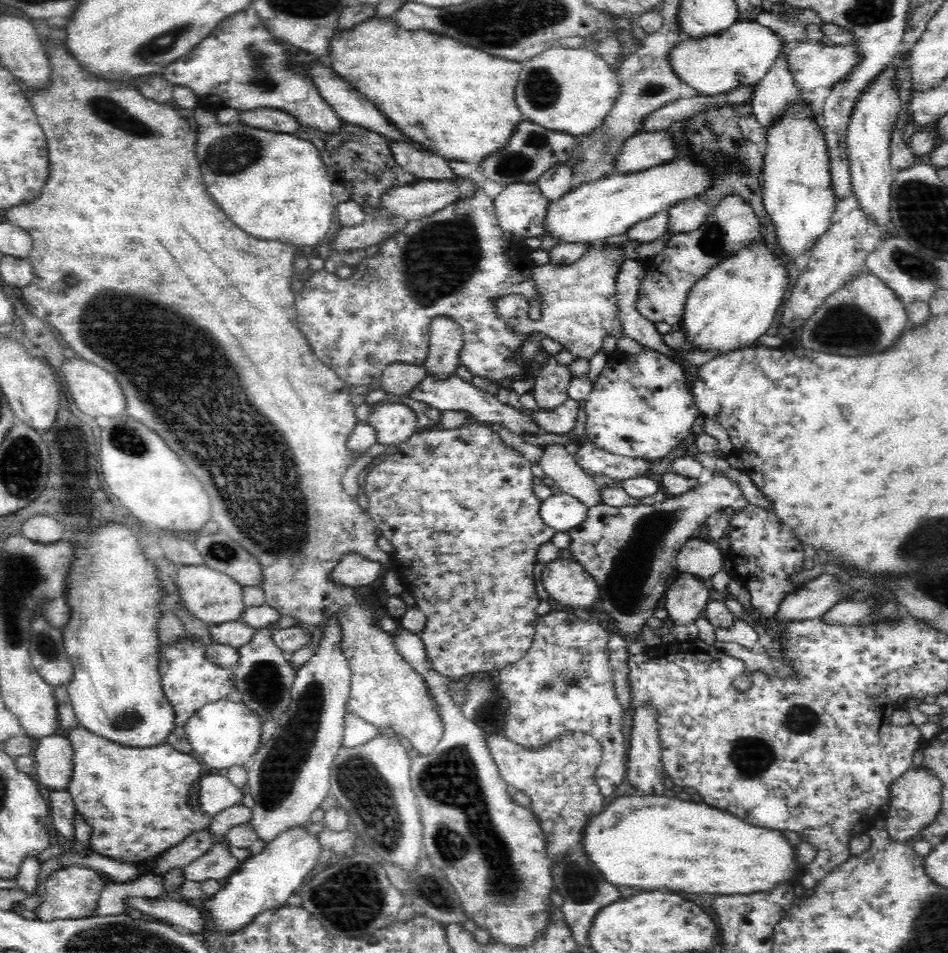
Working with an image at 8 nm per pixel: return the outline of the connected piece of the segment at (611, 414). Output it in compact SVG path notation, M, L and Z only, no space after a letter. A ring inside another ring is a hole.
M648 350L642 354L618 352L607 359L597 380L593 382L592 392L585 398L586 435L584 439L600 451L612 455L656 461L670 453L672 446L677 448L691 434L696 418L702 416L690 389L691 381L684 374L682 364L671 360L668 355Z

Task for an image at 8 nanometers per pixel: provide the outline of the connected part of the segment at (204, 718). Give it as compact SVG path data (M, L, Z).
M237 697L206 704L191 716L184 730L192 745L192 756L210 768L223 771L234 765L248 765L256 750L261 747L262 719Z

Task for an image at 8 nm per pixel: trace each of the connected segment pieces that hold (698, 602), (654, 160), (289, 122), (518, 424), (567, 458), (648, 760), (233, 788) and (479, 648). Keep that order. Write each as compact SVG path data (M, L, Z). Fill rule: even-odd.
M681 573L666 589L664 607L672 617L672 621L682 624L691 624L694 628L695 620L704 613L705 606L710 600L710 590L704 585L704 579L690 573Z
M666 130L640 132L628 138L619 156L616 156L616 173L633 173L654 165L672 161L676 154L674 136Z
M254 108L252 111L241 112L239 120L252 128L263 128L286 134L288 132L292 134L296 130L296 124L301 124L287 112L280 111L279 108Z
M426 374L426 378L420 384L414 386L406 396L418 400L418 402L424 402L430 407L434 406L439 411L469 412L471 417L477 421L488 422L490 425L498 424L498 426L504 426L506 430L516 432L516 434L532 434L532 436L534 434L542 434L540 425L532 417L500 402L495 395L478 389L472 382L465 381L457 374L448 376L448 379L436 379L436 376Z
M554 444L552 447L548 446L543 452L540 461L534 464L541 466L544 473L556 481L556 487L562 489L563 493L574 496L587 507L602 504L601 487L575 462L575 458L568 454L564 445Z
M650 703L637 704L631 727L626 777L641 794L662 794L662 790L664 790L664 769L661 764L658 720L659 712L654 705Z
M223 773L207 774L196 786L194 801L200 803L204 811L214 816L218 812L235 805L240 805L246 792L232 783Z
M470 422L470 426L461 426L452 428L452 430L440 428L438 424L430 424L424 432L414 432L409 438L410 440L405 440L401 444L402 449L397 455L387 457L384 462L372 467L366 474L364 492L369 500L367 512L375 522L379 534L396 548L390 562L394 562L398 566L396 572L402 580L404 590L410 592L418 600L420 608L428 616L440 614L440 622L426 622L426 626L418 631L418 635L424 641L424 648L426 648L428 660L432 663L432 669L436 669L436 672L453 680L458 680L466 675L474 675L476 672L500 671L502 668L523 659L532 646L535 626L539 619L536 608L541 601L536 593L536 583L532 570L538 563L540 546L546 542L551 542L557 532L540 517L539 510L542 500L534 496L534 482L532 482L534 474L530 470L533 464L518 454L516 450L508 448L494 430L490 430L489 426L482 426L482 424ZM418 578L424 582L424 586L412 586L414 580L418 580Z

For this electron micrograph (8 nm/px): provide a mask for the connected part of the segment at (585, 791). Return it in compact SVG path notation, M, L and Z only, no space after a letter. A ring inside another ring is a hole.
M568 731L560 733L538 748L524 748L520 746L520 743L508 739L508 736L496 732L488 735L485 742L506 783L514 790L521 790L529 796L530 807L536 813L540 827L544 829L547 836L548 857L556 861L560 856L565 855L569 848L578 846L580 840L583 839L588 822L592 816L599 815L606 804L606 797L596 784L595 777L596 769L599 767L603 755L603 748L598 740L582 731Z

